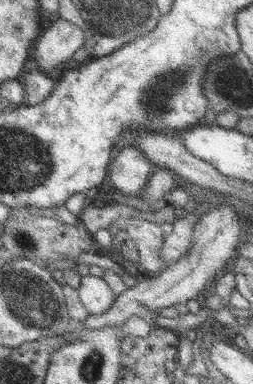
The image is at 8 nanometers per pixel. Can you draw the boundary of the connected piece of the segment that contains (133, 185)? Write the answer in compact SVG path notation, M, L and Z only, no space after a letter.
M127 142L109 166L109 180L117 192L140 195L151 175L151 167L145 155Z

